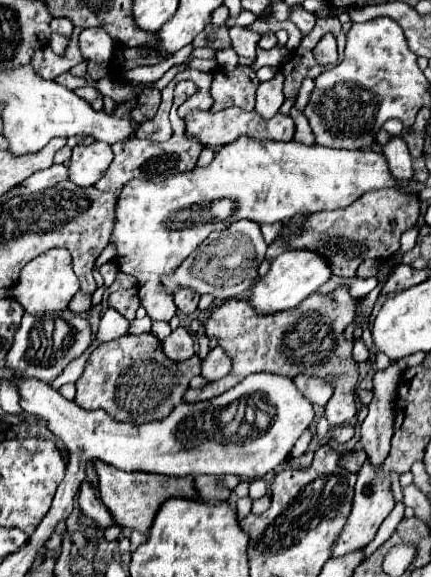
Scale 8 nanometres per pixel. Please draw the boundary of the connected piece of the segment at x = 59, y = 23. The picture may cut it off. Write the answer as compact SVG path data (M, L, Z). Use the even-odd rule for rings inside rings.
M63 17L53 19L51 27L53 27L53 33L59 33L59 35L63 35L67 39L71 39L71 35L73 35L73 23L69 19L63 19Z

